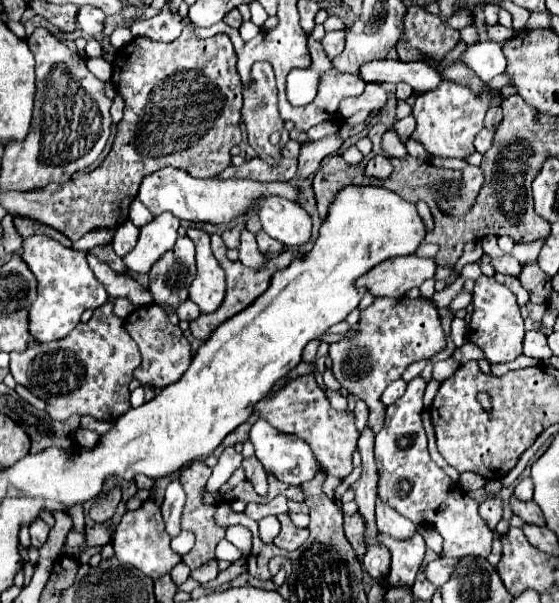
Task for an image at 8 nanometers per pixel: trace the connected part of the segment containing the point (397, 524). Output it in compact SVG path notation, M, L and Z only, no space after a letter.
M376 496L376 528L378 532L390 534L394 538L410 538L416 532L416 524L382 502L380 496Z

